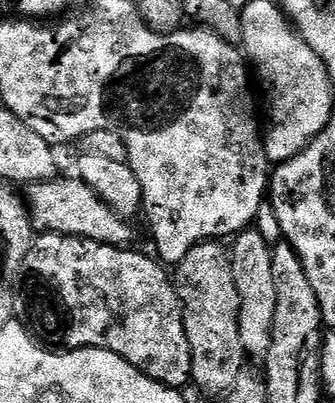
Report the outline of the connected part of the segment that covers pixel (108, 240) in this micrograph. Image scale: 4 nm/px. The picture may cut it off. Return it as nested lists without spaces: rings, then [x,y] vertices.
[[[57,177],[47,183],[29,183],[26,191],[28,215],[37,232],[93,239],[111,247],[131,244],[128,242],[136,235],[133,224],[114,213],[114,209],[110,209],[110,205],[106,205],[106,201],[102,201],[102,197],[98,197],[98,193],[94,193],[94,189],[90,189],[90,185],[86,185],[81,179]]]

